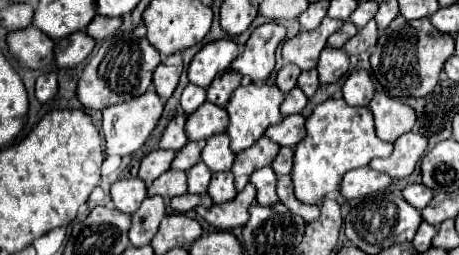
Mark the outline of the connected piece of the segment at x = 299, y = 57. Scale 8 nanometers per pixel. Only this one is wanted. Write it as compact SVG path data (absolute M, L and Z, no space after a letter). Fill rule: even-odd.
M325 17L323 23L315 31L301 31L297 37L287 39L283 43L283 59L297 65L299 69L315 69L319 61L319 53L327 45L327 37L339 31L343 21Z

